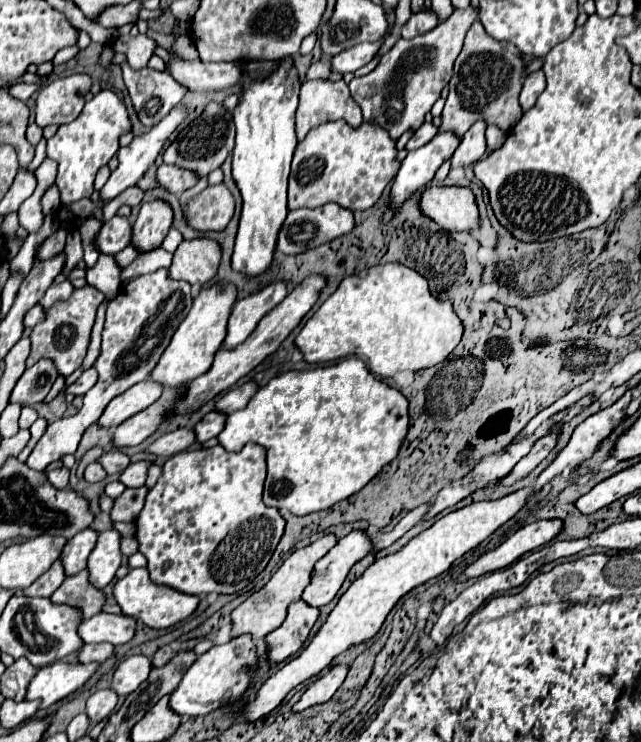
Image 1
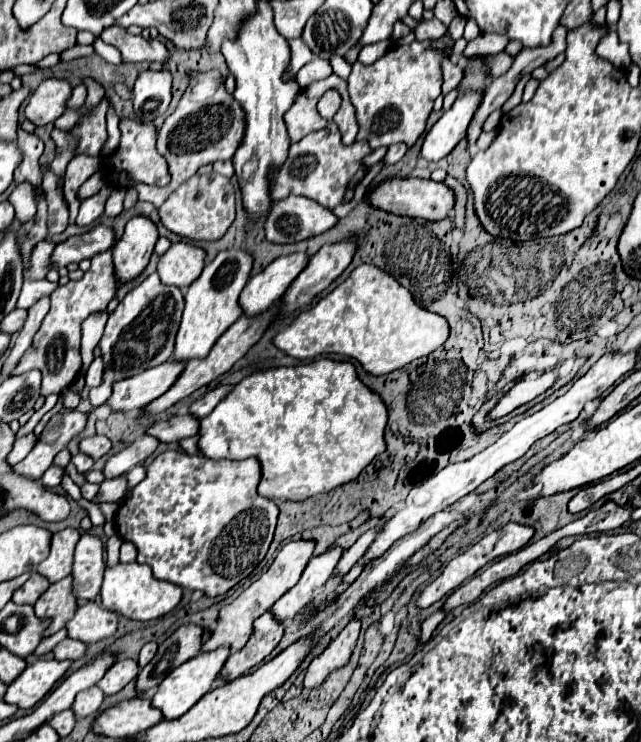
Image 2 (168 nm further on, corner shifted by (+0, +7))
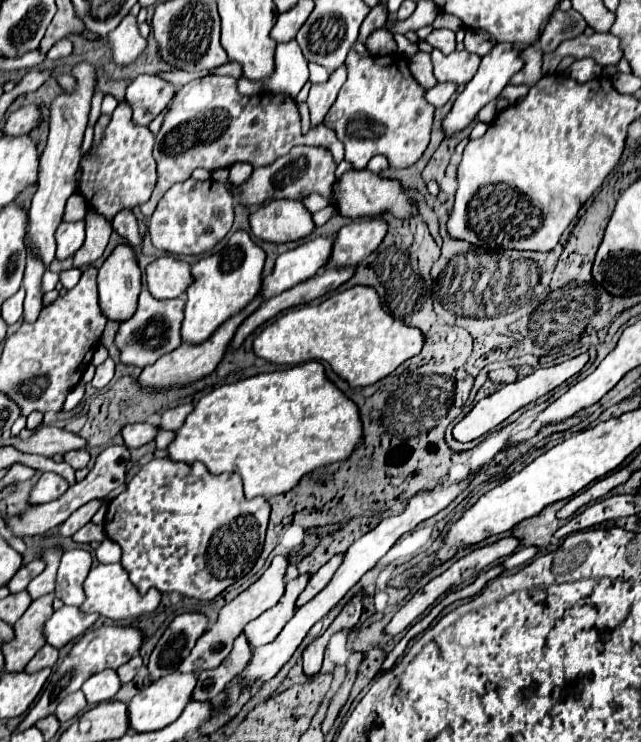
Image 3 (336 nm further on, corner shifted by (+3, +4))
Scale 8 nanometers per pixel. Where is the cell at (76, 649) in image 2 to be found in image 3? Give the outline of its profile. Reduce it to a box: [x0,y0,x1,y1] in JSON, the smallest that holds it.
[24,643,60,673]

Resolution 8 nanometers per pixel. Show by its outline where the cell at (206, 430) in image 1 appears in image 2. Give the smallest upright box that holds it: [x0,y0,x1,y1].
[145,414,199,442]

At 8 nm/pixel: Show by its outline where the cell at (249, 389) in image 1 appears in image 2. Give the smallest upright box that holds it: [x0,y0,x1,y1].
[189,386,231,418]

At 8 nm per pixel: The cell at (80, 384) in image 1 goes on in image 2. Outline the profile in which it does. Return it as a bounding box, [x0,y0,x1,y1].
[85,358,103,388]

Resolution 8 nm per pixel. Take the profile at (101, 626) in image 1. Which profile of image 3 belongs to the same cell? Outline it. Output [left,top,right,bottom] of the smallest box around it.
[44,607,100,649]

